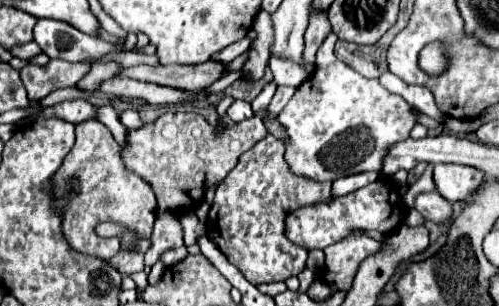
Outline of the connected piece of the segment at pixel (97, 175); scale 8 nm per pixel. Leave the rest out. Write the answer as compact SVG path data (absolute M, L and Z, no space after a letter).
M83 121L75 127L75 147L65 157L59 173L53 177L53 195L63 207L63 233L79 253L89 253L101 259L111 259L119 251L119 239L103 239L95 233L99 221L121 221L133 227L141 237L153 231L157 199L149 183L129 171L121 159L121 147L111 131L99 121Z

